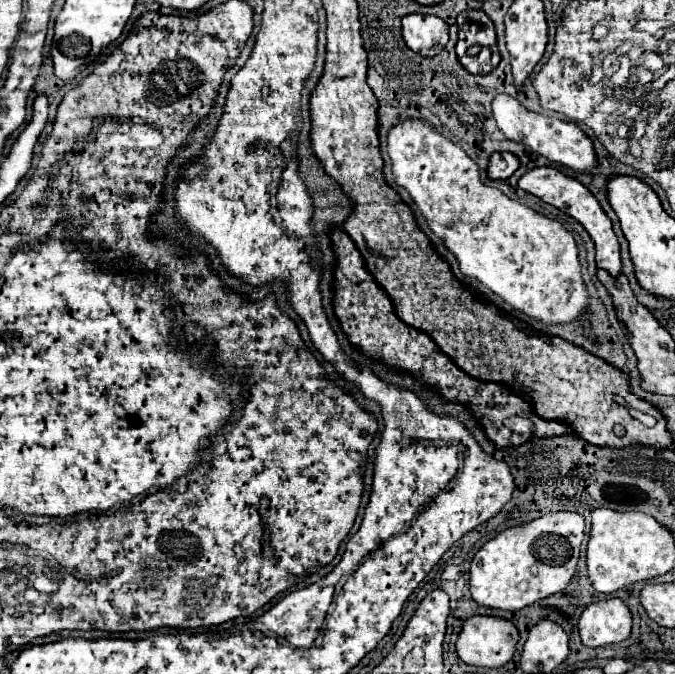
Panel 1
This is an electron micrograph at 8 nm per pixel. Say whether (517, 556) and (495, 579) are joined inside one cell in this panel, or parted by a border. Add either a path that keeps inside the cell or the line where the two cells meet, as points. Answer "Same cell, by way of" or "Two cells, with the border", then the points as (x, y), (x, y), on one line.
Same cell, by way of (505, 565)

